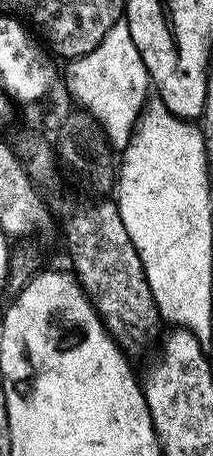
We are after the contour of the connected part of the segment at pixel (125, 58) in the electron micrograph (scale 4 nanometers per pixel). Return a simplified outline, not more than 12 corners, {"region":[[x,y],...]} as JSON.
{"region":[[120,20],[63,82],[121,153],[151,89]]}

